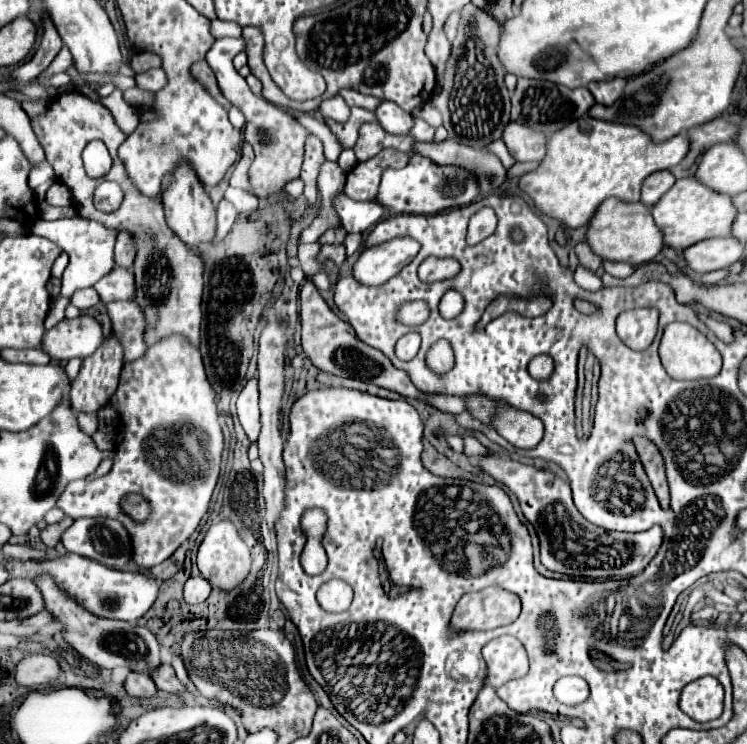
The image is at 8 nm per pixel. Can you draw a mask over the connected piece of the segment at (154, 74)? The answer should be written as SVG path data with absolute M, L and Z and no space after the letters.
M149 69L149 71L145 71L145 73L135 75L135 83L137 83L139 89L159 91L159 89L167 83L167 77L165 77L163 69Z

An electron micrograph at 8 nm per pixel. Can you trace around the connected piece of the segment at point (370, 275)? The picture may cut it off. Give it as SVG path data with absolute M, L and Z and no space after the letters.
M397 237L377 247L365 249L353 265L353 277L367 287L383 285L397 275L417 253L421 245L409 237Z

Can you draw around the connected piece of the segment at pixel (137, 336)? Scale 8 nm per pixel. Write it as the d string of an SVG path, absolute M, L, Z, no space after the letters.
M133 301L107 303L109 317L113 321L115 337L119 337L125 349L125 361L135 361L145 353L143 333L147 331L147 321L143 321L143 311Z

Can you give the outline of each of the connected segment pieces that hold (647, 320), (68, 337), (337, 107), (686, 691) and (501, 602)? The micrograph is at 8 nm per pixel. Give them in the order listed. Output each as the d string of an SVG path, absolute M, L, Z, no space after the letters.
M655 309L627 311L617 319L617 335L627 347L635 351L643 351L655 339L657 317L659 315Z
M79 315L77 319L63 319L53 329L45 331L39 345L55 361L69 361L73 357L89 357L103 341L101 325L93 317Z
M335 95L319 105L319 113L323 115L323 119L333 119L337 123L343 123L349 117L349 105L343 101L341 95Z
M703 677L683 687L679 707L695 721L711 721L723 713L723 687L715 677Z
M487 587L477 593L467 593L459 599L455 613L451 617L453 631L485 631L513 623L521 613L521 601L515 593L509 593L501 587Z

